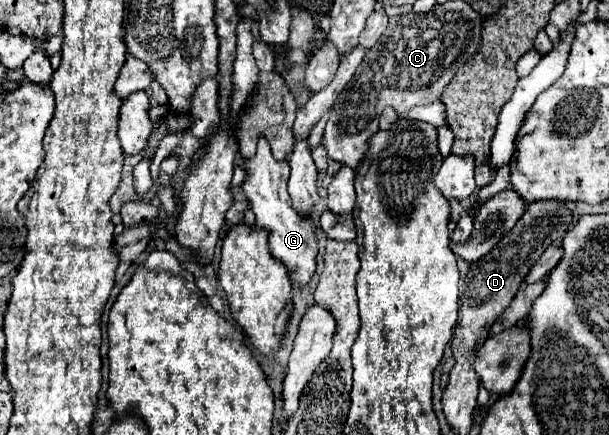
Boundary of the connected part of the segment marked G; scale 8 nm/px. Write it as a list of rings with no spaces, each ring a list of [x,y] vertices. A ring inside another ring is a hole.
[[[260,136],[258,150],[252,158],[242,160],[242,170],[246,172],[246,180],[242,182],[242,190],[248,198],[248,204],[256,216],[256,224],[260,228],[266,228],[270,232],[270,252],[274,258],[286,264],[288,272],[298,284],[306,284],[310,276],[316,270],[316,238],[314,238],[314,224],[308,218],[302,218],[294,208],[288,194],[288,176],[290,176],[290,164],[286,160],[274,160],[268,140]]]

